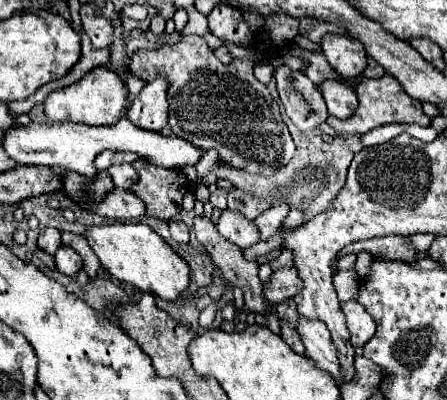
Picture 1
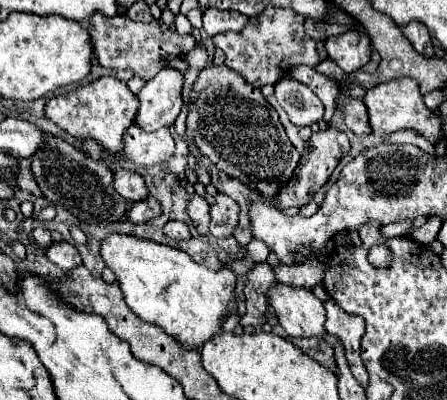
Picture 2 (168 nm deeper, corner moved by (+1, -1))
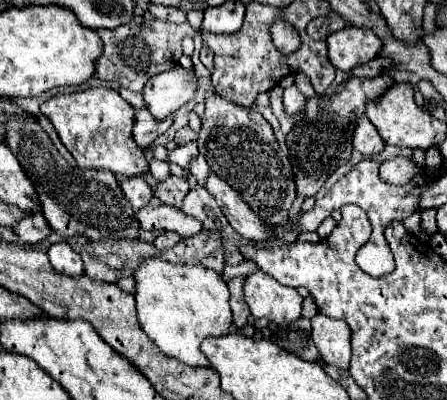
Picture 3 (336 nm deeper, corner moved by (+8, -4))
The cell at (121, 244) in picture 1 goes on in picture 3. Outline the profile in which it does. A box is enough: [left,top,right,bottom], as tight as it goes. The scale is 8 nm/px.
[132,257,232,367]

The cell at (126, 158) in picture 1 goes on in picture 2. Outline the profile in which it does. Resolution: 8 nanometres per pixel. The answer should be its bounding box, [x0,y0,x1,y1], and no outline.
[111,126,175,166]

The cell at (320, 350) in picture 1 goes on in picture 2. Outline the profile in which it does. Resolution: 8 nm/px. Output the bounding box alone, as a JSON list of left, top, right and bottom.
[267,282,325,336]

